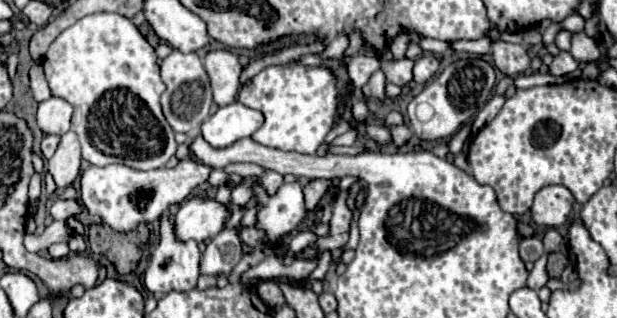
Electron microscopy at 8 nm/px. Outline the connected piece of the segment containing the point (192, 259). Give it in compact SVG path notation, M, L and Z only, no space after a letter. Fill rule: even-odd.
M170 215L160 217L160 243L156 245L150 265L144 273L144 285L156 297L166 291L190 291L194 287L194 271L200 269L200 251L196 241L180 241L174 231L174 219Z

